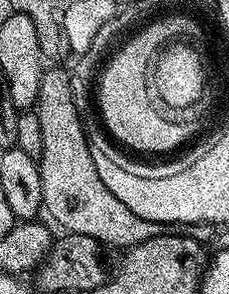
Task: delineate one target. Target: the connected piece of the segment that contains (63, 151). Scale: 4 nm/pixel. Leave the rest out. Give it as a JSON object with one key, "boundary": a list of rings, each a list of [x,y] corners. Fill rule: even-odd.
{"boundary":[[[49,67],[42,78],[42,90],[40,91],[40,103],[36,105],[34,111],[42,122],[42,148],[43,152],[38,158],[40,165],[40,177],[42,178],[42,194],[44,195],[44,208],[58,223],[64,227],[65,233],[73,236],[85,236],[94,238],[101,246],[108,244],[112,248],[127,250],[135,244],[146,242],[150,238],[158,236],[158,222],[150,222],[142,218],[144,224],[136,224],[138,214],[134,210],[127,208],[98,178],[98,169],[94,167],[92,157],[92,144],[89,133],[84,131],[81,120],[81,109],[76,106],[74,94],[71,92],[71,78],[67,71],[60,68]]]}

